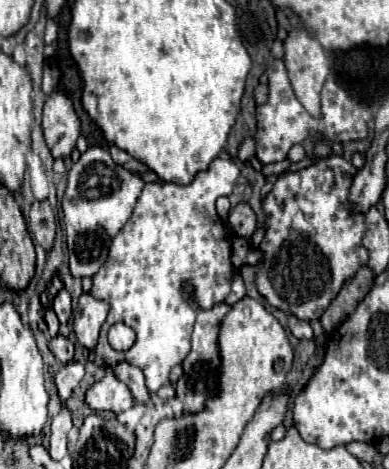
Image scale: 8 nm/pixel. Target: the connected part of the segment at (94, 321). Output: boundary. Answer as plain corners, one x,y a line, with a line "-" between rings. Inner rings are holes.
83,294
77,304
77,312
73,314
73,332
81,346
93,350
97,346
101,324
105,322
109,312
109,304
103,300
95,300
91,294

